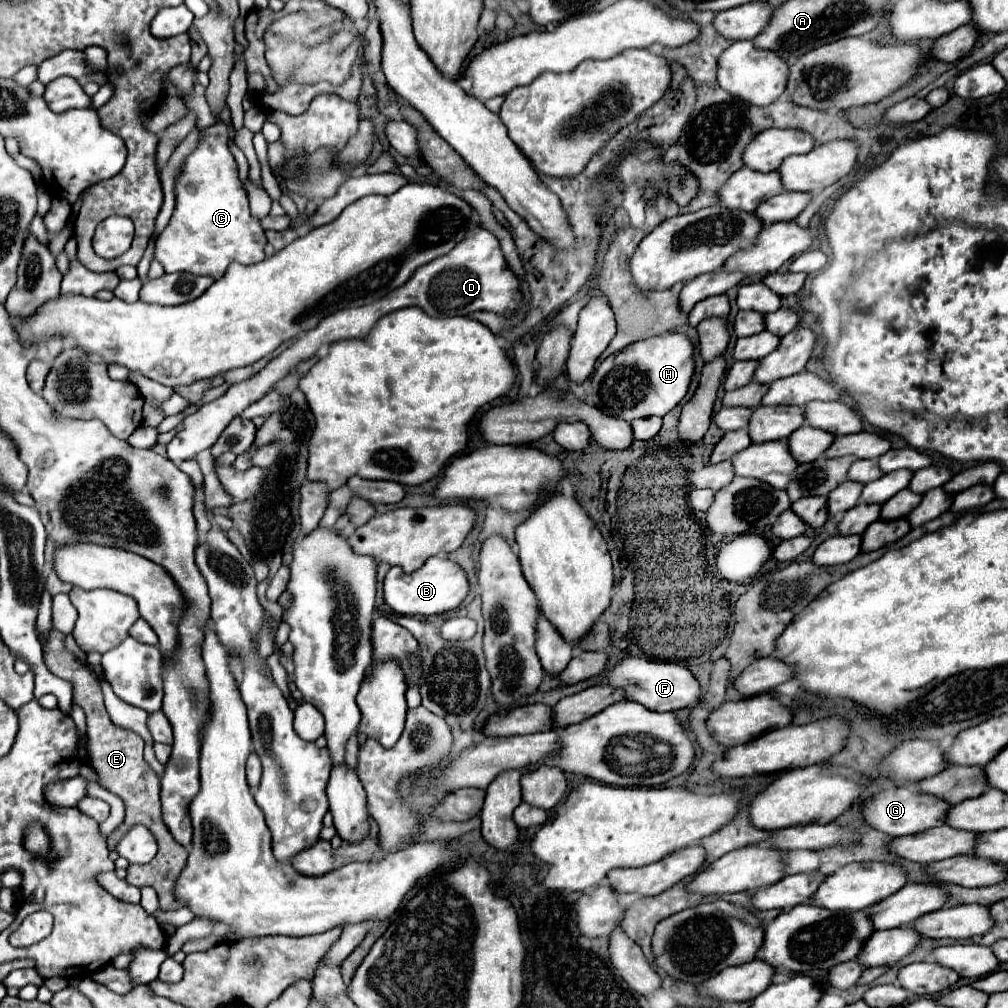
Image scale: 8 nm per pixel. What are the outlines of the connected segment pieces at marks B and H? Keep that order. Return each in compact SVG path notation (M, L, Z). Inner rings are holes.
M438 556L428 558L428 562L424 562L412 574L404 574L394 566L384 578L384 602L394 612L404 616L418 616L418 614L432 616L432 614L442 614L446 610L454 610L460 606L466 594L468 594L468 580L462 568L456 562Z
M662 334L654 338L646 338L642 342L634 342L626 346L626 350L608 356L592 376L592 404L608 416L632 422L636 418L648 416L666 416L688 392L690 380L694 374L694 346L682 334Z

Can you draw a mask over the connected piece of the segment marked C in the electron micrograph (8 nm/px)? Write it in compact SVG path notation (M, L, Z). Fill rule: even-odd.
M218 122L200 134L196 150L186 158L184 172L176 182L176 208L170 218L168 228L158 236L156 260L166 272L192 272L196 276L210 276L214 280L222 278L232 262L256 264L264 260L266 234L260 220L250 214L248 194L238 178L238 164L228 150L228 124Z

